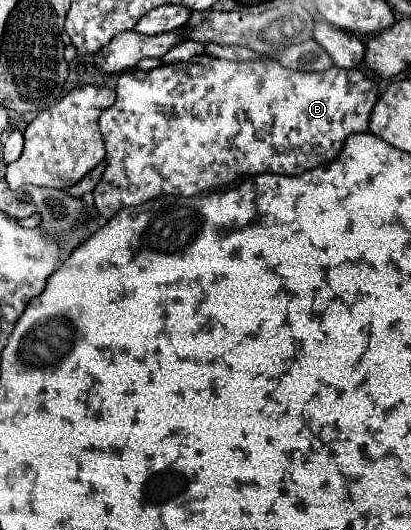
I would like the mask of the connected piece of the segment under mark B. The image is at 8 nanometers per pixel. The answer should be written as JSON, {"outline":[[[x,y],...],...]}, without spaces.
{"outline":[[[202,54],[202,56],[196,56],[188,62],[166,64],[166,66],[158,66],[154,70],[148,70],[148,72],[126,70],[118,78],[116,102],[112,106],[108,106],[100,116],[100,132],[102,132],[104,146],[106,146],[106,170],[92,192],[96,208],[104,220],[110,220],[120,208],[138,206],[138,204],[144,204],[152,198],[166,196],[166,194],[194,196],[204,190],[230,184],[238,176],[244,176],[244,174],[262,174],[262,172],[288,174],[288,176],[304,174],[306,170],[312,170],[316,166],[332,162],[340,154],[344,142],[350,134],[368,132],[368,118],[370,118],[372,106],[376,106],[376,102],[378,102],[378,84],[374,80],[366,78],[364,72],[358,68],[340,70],[338,66],[332,66],[324,72],[298,72],[298,70],[288,70],[288,68],[280,66],[280,62],[274,62],[274,58],[258,58],[258,60],[248,60],[248,62],[228,62],[228,60],[218,60],[218,58]]]}

